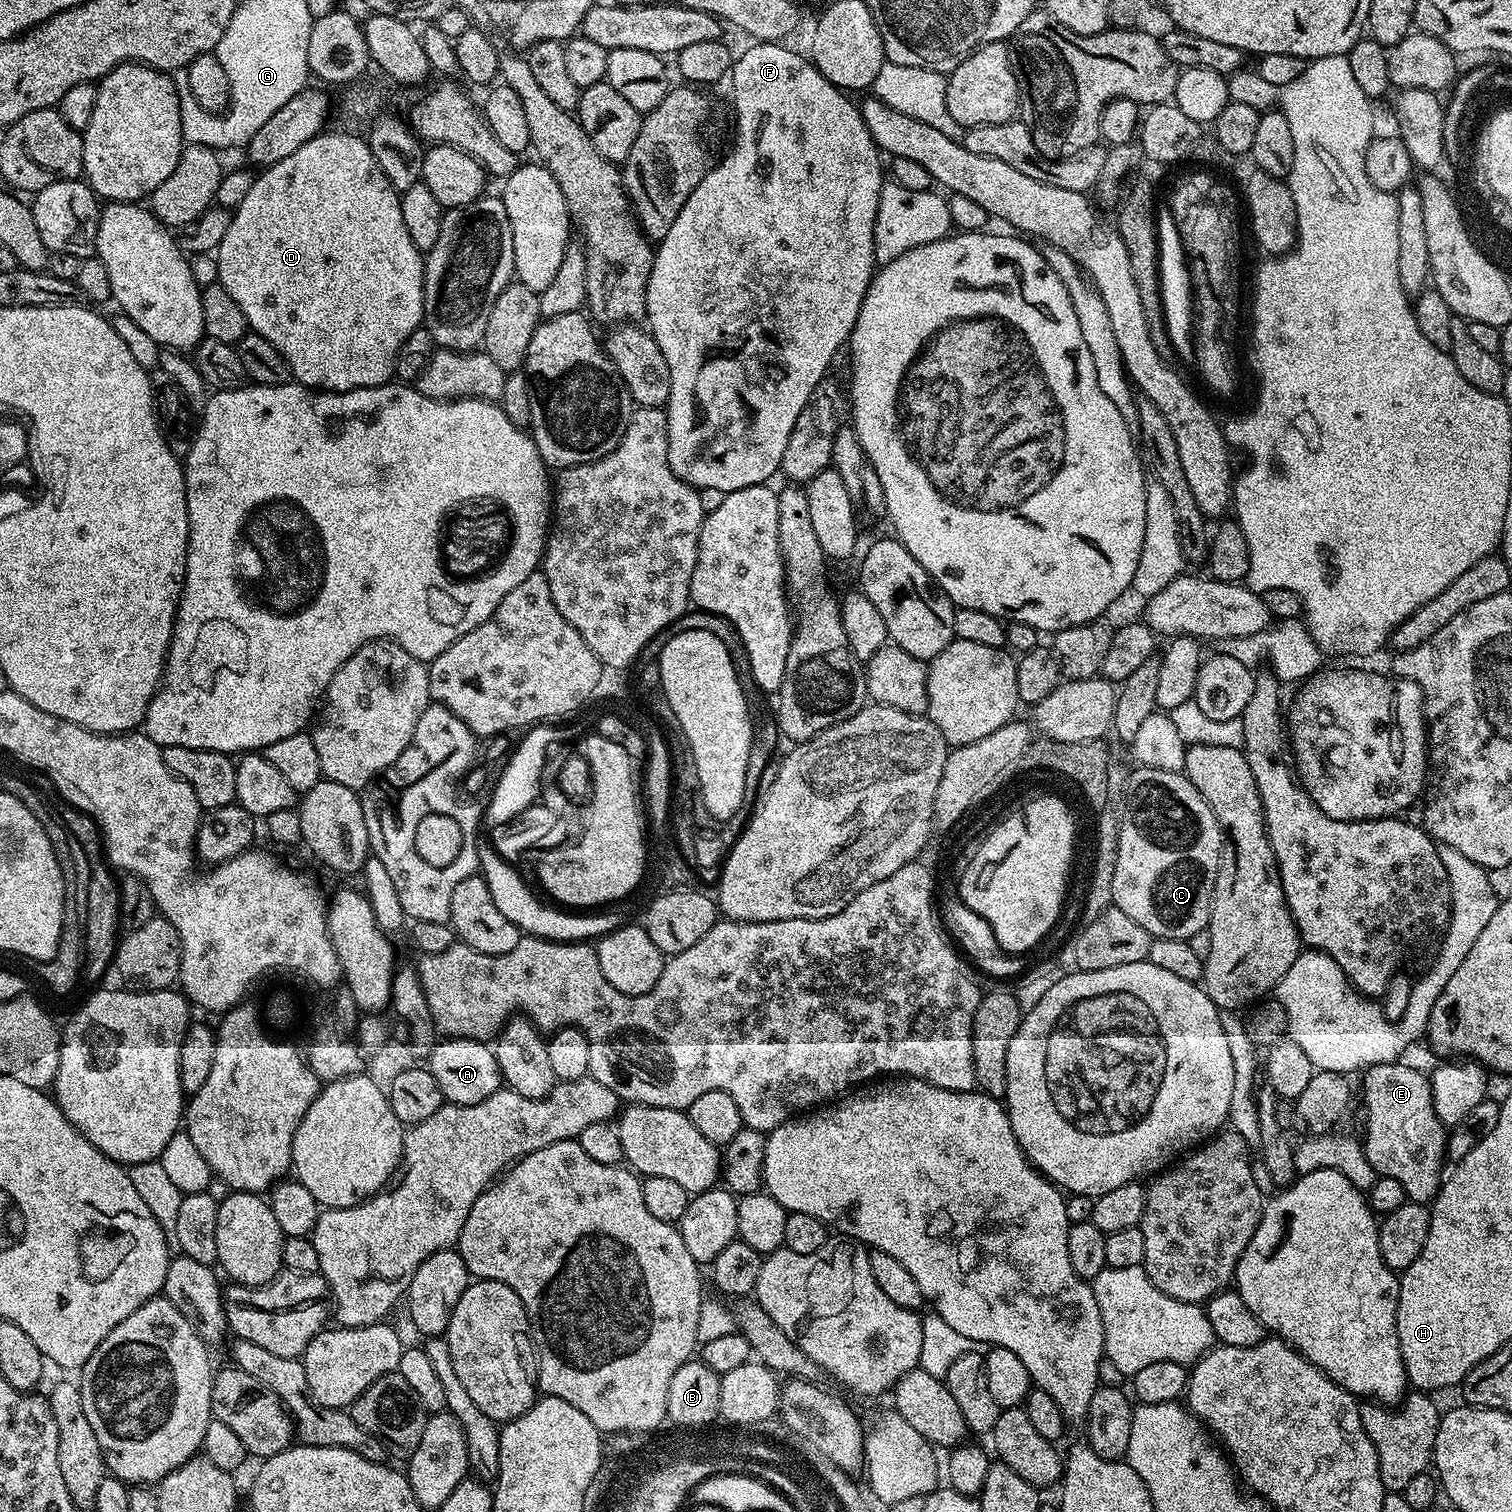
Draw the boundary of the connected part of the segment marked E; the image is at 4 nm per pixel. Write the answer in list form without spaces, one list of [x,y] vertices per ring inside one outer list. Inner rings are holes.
[[[1404,1063],[1376,1064],[1363,1073],[1362,1145],[1377,1176],[1402,1182],[1402,1190],[1411,1203],[1428,1206],[1438,1194],[1446,1172],[1448,1132],[1432,1108],[1429,1077]]]

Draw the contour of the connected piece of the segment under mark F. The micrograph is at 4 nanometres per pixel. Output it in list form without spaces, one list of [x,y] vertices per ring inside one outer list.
[[[752,42],[749,45],[749,48],[741,56],[739,53],[735,57],[730,73],[730,81],[732,80],[732,104],[736,107],[736,137],[732,140],[732,149],[713,168],[711,165],[705,171],[702,182],[698,182],[698,186],[694,186],[694,194],[690,194],[690,198],[686,198],[686,206],[682,206],[682,214],[678,214],[678,218],[674,218],[674,226],[670,226],[670,234],[666,234],[666,238],[659,241],[658,247],[655,249],[652,257],[652,269],[650,270],[648,289],[646,290],[646,302],[644,303],[647,327],[650,329],[652,337],[658,342],[658,350],[662,350],[662,358],[666,358],[666,366],[670,366],[670,398],[666,405],[670,470],[674,470],[674,474],[678,474],[678,478],[682,478],[697,490],[709,488],[710,490],[722,490],[725,494],[734,490],[742,490],[746,486],[768,484],[771,481],[771,476],[774,474],[777,475],[780,472],[782,454],[786,454],[786,442],[790,442],[790,430],[794,430],[794,422],[798,422],[798,414],[802,414],[802,410],[812,401],[812,397],[815,396],[816,389],[825,383],[826,377],[824,375],[827,374],[828,367],[831,366],[832,359],[836,356],[836,351],[843,344],[845,347],[851,341],[852,331],[858,322],[858,310],[862,310],[862,302],[866,298],[866,290],[870,286],[872,277],[878,268],[876,251],[874,250],[874,222],[876,221],[880,192],[886,183],[886,168],[885,165],[884,168],[880,165],[882,153],[876,147],[874,138],[862,118],[857,101],[852,101],[855,99],[845,89],[837,88],[836,85],[830,83],[816,69],[816,65],[812,63],[811,59],[805,53],[803,56],[802,53],[795,52],[792,48],[787,48],[787,43]]]

